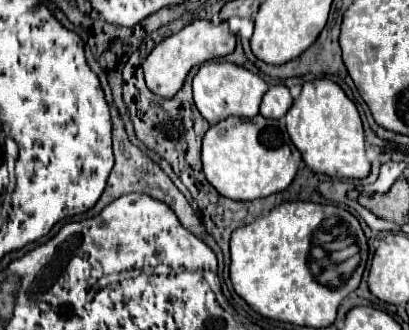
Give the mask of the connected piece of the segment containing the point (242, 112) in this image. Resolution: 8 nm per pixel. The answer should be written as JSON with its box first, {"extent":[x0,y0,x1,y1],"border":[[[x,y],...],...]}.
{"extent":[194,60,268,124],"border":[[[216,60],[206,62],[200,66],[200,70],[194,76],[194,102],[200,114],[212,124],[226,120],[228,116],[240,116],[240,118],[256,116],[266,90],[268,84],[262,76],[234,62],[216,62]]]}

